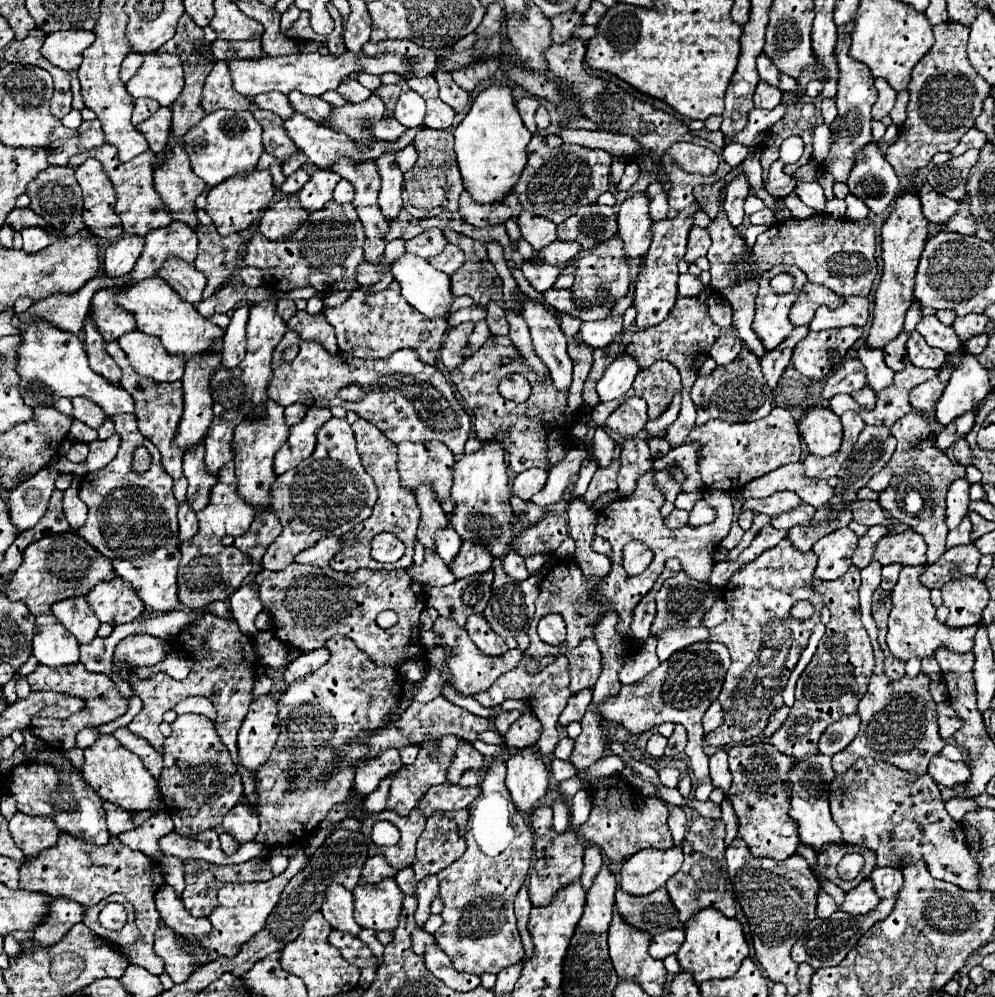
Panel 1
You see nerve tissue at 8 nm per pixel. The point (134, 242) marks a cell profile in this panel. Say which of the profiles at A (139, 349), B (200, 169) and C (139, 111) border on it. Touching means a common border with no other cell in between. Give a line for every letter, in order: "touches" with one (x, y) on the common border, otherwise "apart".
A: apart
B: apart
C: apart

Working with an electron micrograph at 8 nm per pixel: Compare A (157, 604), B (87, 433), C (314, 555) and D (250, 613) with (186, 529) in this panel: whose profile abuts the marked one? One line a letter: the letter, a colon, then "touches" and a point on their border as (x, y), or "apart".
A: touches (177, 525)
B: apart
C: apart
D: apart

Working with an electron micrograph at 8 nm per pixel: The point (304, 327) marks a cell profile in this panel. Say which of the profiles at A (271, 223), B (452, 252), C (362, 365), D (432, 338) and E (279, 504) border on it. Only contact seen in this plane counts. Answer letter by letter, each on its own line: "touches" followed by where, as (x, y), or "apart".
A: apart
B: apart
C: touches (313, 341)
D: touches (333, 329)
E: apart

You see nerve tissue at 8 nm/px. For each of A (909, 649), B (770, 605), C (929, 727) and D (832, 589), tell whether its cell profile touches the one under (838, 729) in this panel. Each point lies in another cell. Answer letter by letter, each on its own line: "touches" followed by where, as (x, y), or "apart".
A: apart
B: apart
C: touches (853, 738)
D: touches (829, 724)

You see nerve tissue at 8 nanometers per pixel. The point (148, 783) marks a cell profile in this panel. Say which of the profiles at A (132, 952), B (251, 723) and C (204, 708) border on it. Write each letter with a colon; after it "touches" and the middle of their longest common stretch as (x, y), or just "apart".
A: touches (127, 810)
B: apart
C: apart

